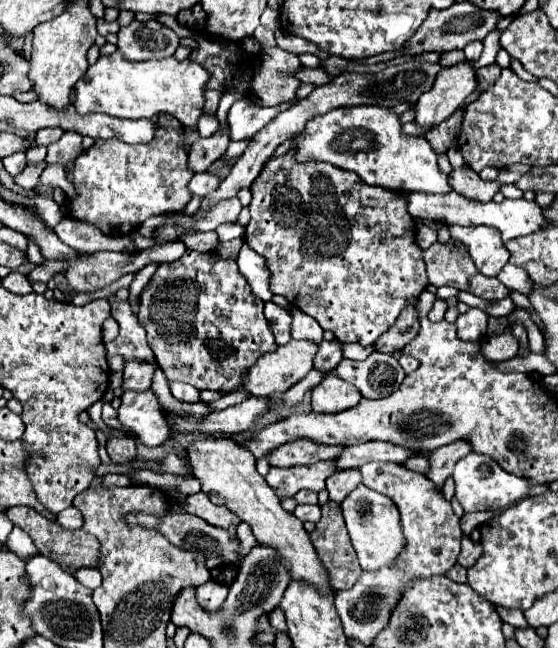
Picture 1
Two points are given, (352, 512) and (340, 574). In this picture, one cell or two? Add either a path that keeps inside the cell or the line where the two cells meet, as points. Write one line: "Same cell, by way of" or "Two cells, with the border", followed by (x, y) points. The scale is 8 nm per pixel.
Two cells, with the border (340, 505), (350, 539), (353, 548), (357, 553), (362, 571)

